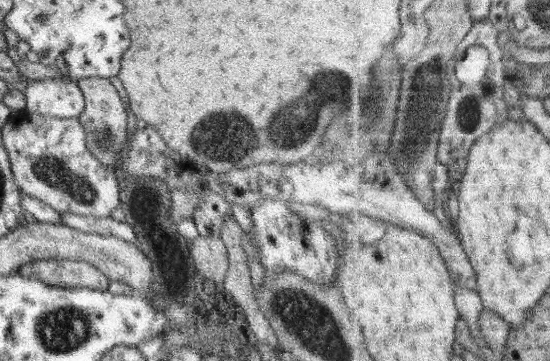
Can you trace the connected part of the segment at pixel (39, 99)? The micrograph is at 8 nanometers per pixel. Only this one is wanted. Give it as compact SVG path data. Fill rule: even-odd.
M66 78L28 81L24 95L27 97L26 111L53 118L78 119L85 108L85 97L81 89Z

